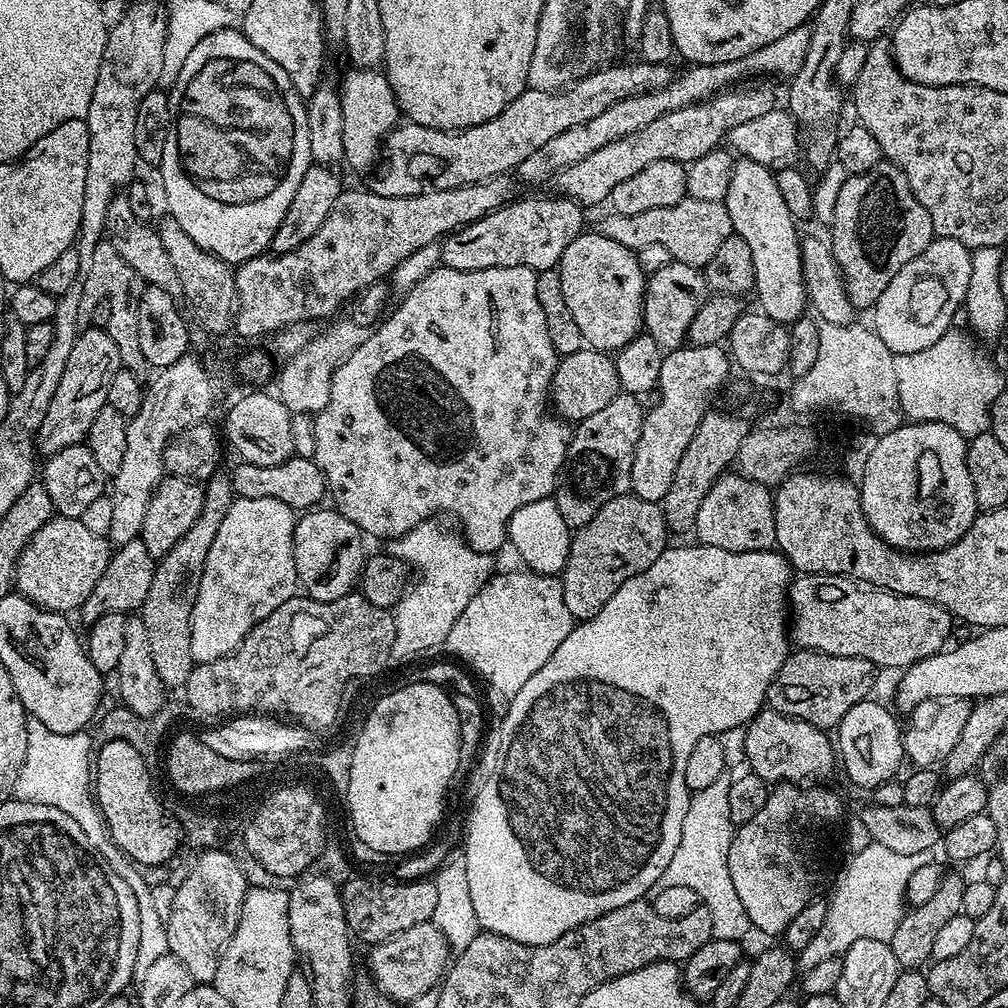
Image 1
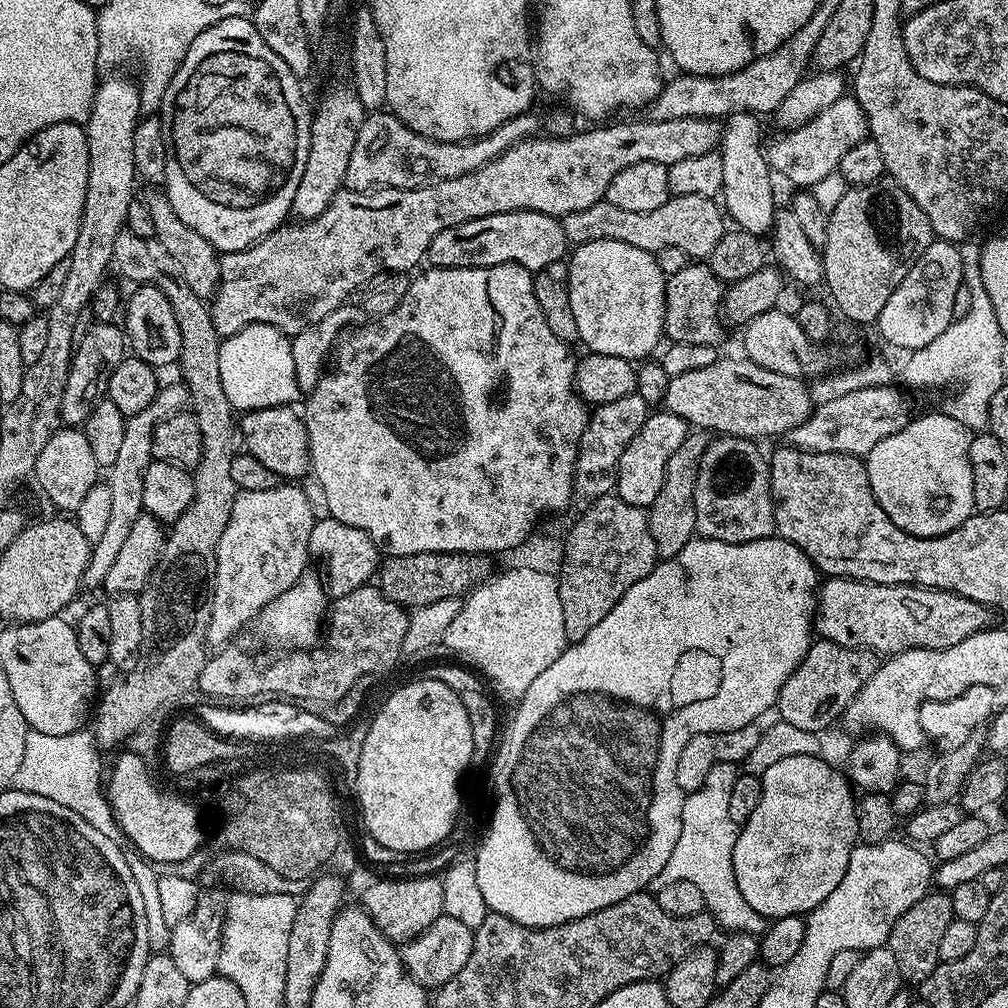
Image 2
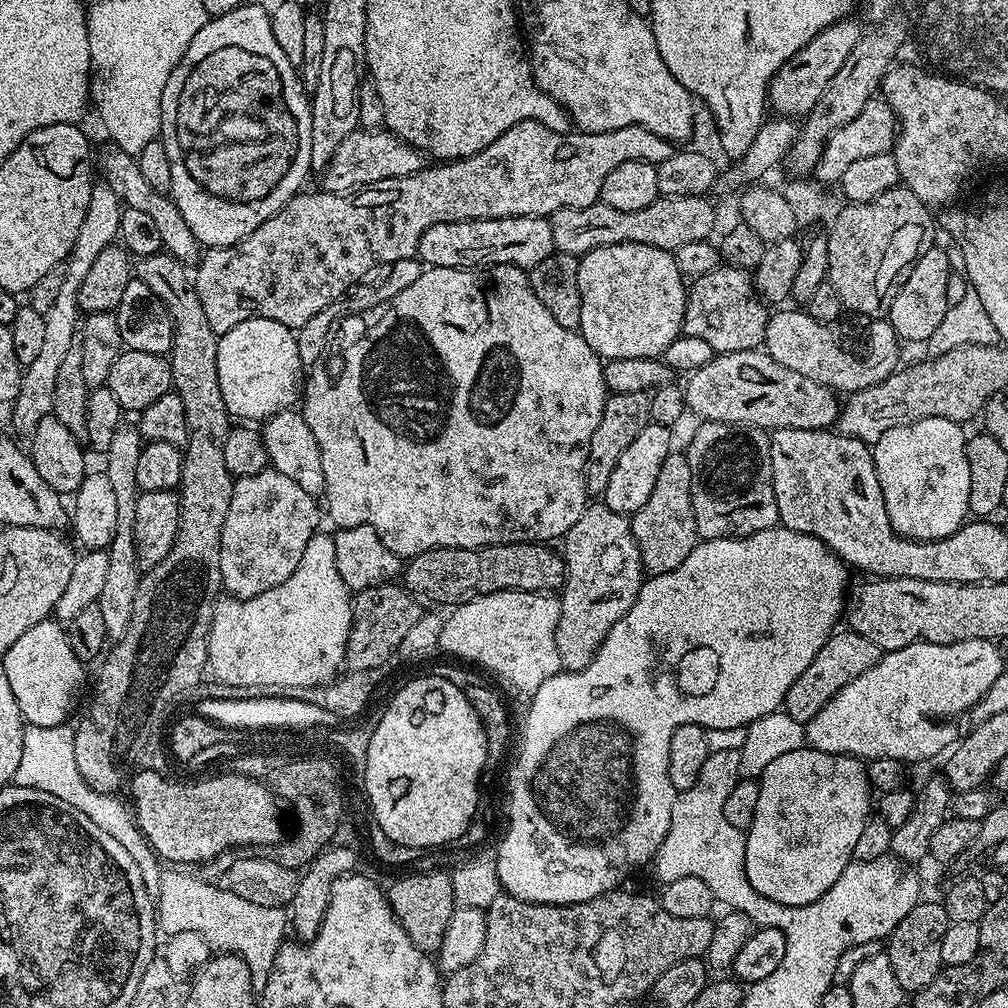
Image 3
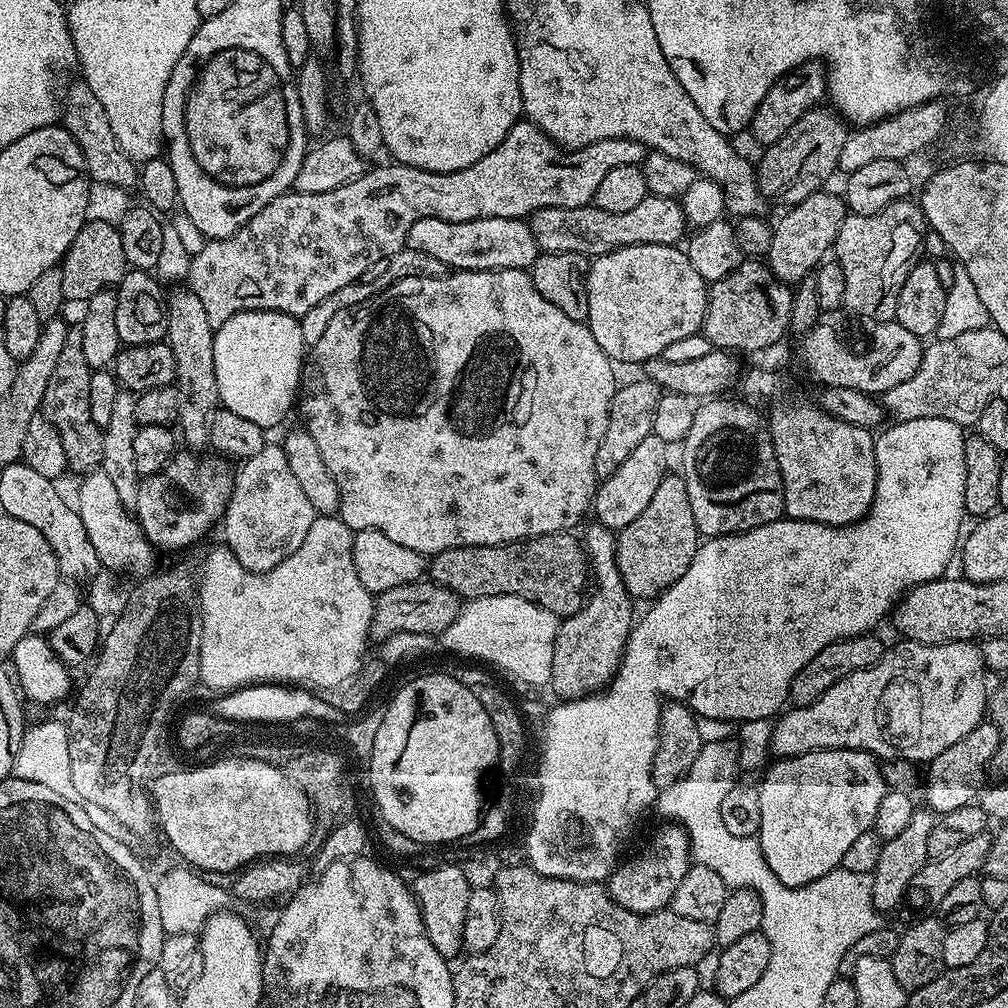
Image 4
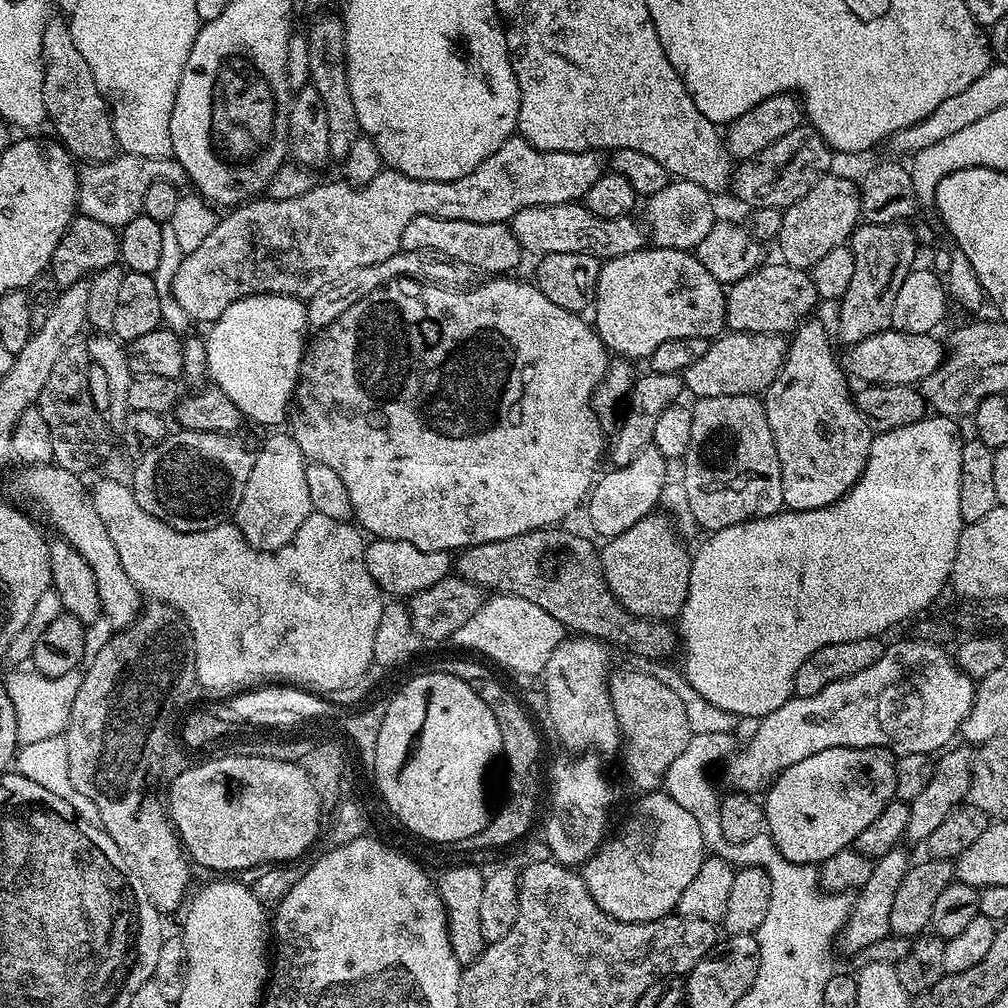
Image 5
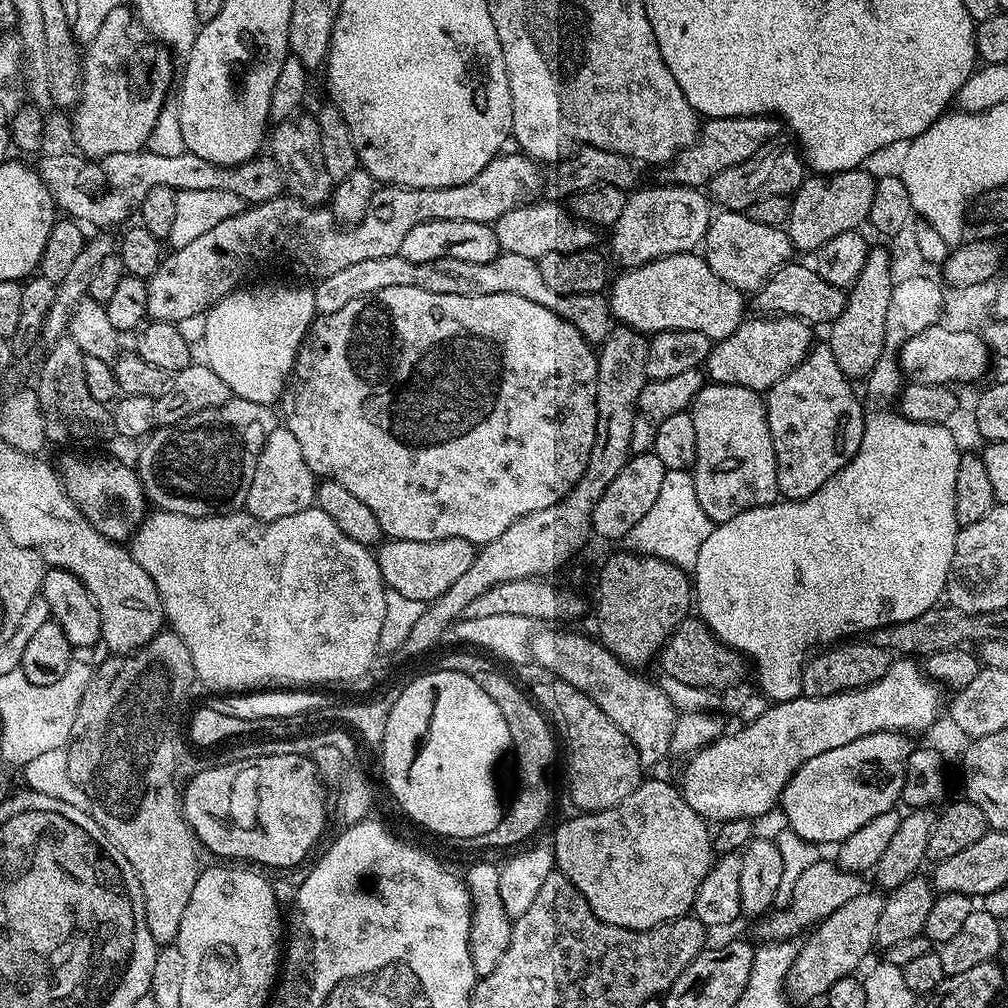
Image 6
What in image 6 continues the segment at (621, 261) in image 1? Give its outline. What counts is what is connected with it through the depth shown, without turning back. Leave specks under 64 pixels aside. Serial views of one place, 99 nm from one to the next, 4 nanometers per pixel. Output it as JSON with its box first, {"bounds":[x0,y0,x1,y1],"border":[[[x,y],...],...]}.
{"bounds":[606,251,746,342],"border":[[[695,251],[674,253],[666,257],[658,257],[648,264],[637,268],[629,268],[620,272],[621,276],[611,281],[610,291],[606,299],[612,307],[612,319],[623,327],[632,328],[636,332],[655,334],[670,330],[694,330],[706,334],[713,342],[730,338],[734,330],[746,319],[744,313],[745,293],[739,288],[730,286],[730,282],[722,282],[714,270],[704,261],[703,255]]]}

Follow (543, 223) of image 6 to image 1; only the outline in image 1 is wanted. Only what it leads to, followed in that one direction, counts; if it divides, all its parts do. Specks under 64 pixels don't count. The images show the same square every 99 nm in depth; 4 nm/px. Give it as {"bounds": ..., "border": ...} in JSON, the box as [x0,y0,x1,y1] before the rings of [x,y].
{"bounds":[598,198,734,269],"border":[[[686,198],[674,206],[661,206],[659,210],[645,210],[643,214],[618,214],[609,211],[598,224],[598,231],[606,238],[614,238],[622,246],[633,250],[642,246],[650,246],[659,242],[670,250],[673,260],[703,269],[710,258],[718,251],[718,246],[726,242],[726,238],[734,235],[730,214],[723,200],[718,202],[702,202]]]}

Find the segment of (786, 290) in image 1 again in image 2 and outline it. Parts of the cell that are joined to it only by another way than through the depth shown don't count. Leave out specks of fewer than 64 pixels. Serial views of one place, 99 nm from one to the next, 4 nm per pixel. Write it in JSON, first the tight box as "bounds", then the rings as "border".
{"bounds":[720,112,778,237],"border":[[[734,112],[727,117],[722,128],[720,147],[722,158],[722,208],[730,217],[737,229],[749,232],[758,237],[771,233],[772,219],[778,211],[776,196],[772,193],[773,173],[768,166],[765,145],[760,144],[759,115],[750,112]]]}

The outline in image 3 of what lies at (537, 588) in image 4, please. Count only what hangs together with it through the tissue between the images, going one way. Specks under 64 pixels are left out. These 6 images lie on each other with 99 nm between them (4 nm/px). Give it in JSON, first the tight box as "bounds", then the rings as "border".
{"bounds":[402,542,564,606],"border":[[[529,542],[526,544],[487,544],[481,548],[435,548],[434,550],[426,550],[422,554],[411,557],[403,565],[402,568],[402,584],[407,588],[413,596],[421,601],[433,600],[436,604],[448,604],[447,606],[455,606],[465,604],[466,602],[474,602],[474,598],[482,598],[486,594],[494,594],[495,592],[546,592],[549,594],[555,593],[557,590],[564,587],[564,562],[559,551],[551,552],[549,545],[544,542]]]}

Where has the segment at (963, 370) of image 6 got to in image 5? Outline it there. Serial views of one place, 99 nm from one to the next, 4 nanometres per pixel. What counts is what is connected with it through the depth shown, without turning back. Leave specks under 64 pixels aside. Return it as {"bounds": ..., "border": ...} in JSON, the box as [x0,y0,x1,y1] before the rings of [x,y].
{"bounds":[846,330,946,385],"border":[[[889,330],[887,332],[879,332],[870,338],[866,338],[862,342],[851,345],[847,349],[848,364],[846,360],[846,372],[849,377],[862,380],[865,385],[874,384],[909,384],[919,385],[930,374],[934,374],[934,370],[938,370],[940,363],[944,361],[946,355],[945,345],[940,345],[935,340],[935,335],[926,332],[898,332]]]}

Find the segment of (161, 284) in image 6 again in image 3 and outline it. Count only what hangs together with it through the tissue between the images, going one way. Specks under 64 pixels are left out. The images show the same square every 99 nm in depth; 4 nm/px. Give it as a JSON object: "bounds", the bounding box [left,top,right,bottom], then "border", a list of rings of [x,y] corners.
{"bounds":[194,120,673,338],"border":[[[537,120],[518,122],[518,126],[510,126],[502,138],[494,138],[494,142],[478,154],[461,160],[433,163],[433,168],[432,165],[426,166],[421,172],[393,180],[387,186],[362,188],[351,194],[301,191],[288,200],[278,214],[262,222],[254,234],[230,246],[208,248],[194,268],[196,293],[202,302],[202,311],[210,321],[210,330],[214,330],[218,338],[253,318],[270,318],[295,330],[306,326],[314,314],[341,299],[356,286],[351,284],[358,283],[371,268],[413,259],[422,234],[426,234],[430,226],[438,226],[438,222],[493,220],[507,216],[547,218],[554,210],[585,208],[599,201],[602,181],[614,171],[614,166],[631,160],[645,160],[658,165],[666,162],[673,151],[673,141],[658,138],[658,134],[642,126],[569,134],[550,130]]]}

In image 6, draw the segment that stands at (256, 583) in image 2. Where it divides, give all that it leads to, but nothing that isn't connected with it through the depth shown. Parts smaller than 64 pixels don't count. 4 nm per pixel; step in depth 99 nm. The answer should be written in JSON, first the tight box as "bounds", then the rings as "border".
{"bounds":[244,426,318,520],"border":[[[277,426],[266,438],[254,466],[254,482],[250,482],[250,494],[246,494],[244,508],[259,520],[286,518],[286,514],[298,514],[298,510],[313,507],[316,499],[318,477],[306,466],[302,446],[290,430]]]}

